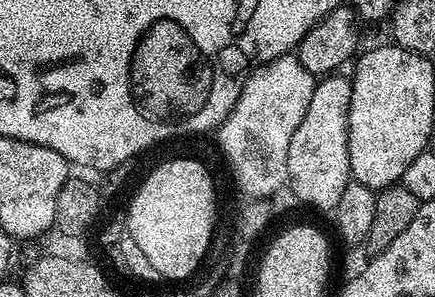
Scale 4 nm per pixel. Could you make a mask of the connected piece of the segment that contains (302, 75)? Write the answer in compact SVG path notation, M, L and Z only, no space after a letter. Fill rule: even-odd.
M294 53L262 63L246 77L243 92L236 101L235 108L215 131L217 142L221 145L221 150L231 166L235 182L244 195L244 199L270 199L282 187L286 187L289 178L287 151L296 129L299 128L299 124L303 122L303 118L307 114L307 107L311 104L316 83L316 75L308 72Z

